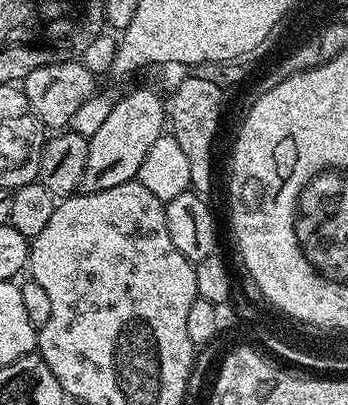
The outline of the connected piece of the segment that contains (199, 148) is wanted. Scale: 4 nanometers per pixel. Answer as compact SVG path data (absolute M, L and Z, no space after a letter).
M183 75L183 80L168 96L168 132L184 150L191 174L190 188L199 196L209 197L214 184L214 139L218 136L218 123L222 120L223 85L208 82L205 78Z

